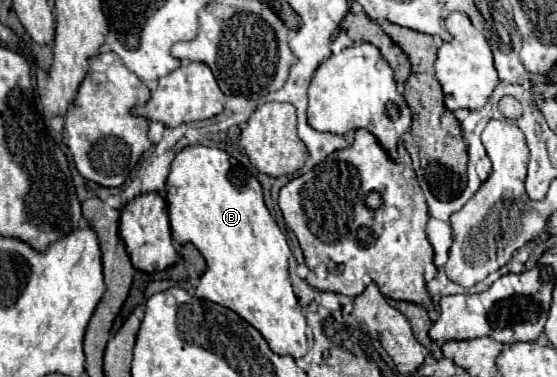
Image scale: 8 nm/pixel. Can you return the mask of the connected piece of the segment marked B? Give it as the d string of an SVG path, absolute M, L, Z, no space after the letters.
M192 145L192 147L184 147L174 157L170 175L168 175L168 185L176 189L174 195L166 195L174 241L182 245L184 243L196 245L196 249L202 253L208 265L196 287L196 297L218 303L238 313L244 321L248 321L254 329L262 333L262 337L266 339L266 343L270 345L274 353L290 355L294 359L304 357L306 347L308 347L306 336L307 340L309 340L309 335L313 336L314 340L314 333L308 325L306 313L300 305L298 293L294 291L294 283L292 283L292 273L299 277L296 273L298 264L294 255L290 256L284 233L280 231L280 227L276 225L276 221L272 219L272 215L268 213L264 205L262 187L258 179L244 165L232 159L226 151L216 149L216 147Z

